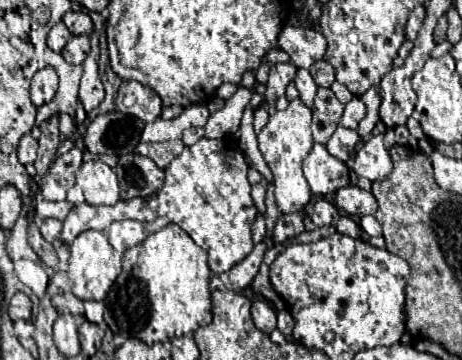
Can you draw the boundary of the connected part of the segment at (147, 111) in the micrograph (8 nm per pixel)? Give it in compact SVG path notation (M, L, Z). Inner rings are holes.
M125 82L123 88L119 90L115 102L117 102L117 108L121 112L125 112L129 116L135 116L135 118L139 118L143 122L153 122L153 120L157 120L161 116L161 100L159 100L159 96L153 90L141 86L139 82ZM125 94L135 94L135 98L137 98L135 106L131 106L131 108L123 106L121 100L123 100Z

